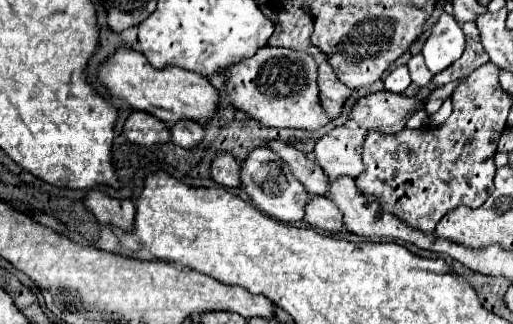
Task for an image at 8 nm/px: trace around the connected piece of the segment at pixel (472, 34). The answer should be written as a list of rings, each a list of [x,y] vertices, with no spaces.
[[[463,23],[461,29],[463,29],[465,41],[467,41],[465,51],[463,51],[463,55],[461,55],[453,65],[449,65],[449,67],[443,69],[441,73],[433,75],[431,81],[433,81],[437,87],[447,85],[447,83],[451,83],[451,81],[457,81],[459,77],[465,77],[465,75],[473,73],[475,69],[479,69],[481,65],[485,65],[485,63],[489,61],[483,45],[481,45],[481,41],[479,41],[479,31],[477,31],[477,27],[475,27],[473,23]]]

